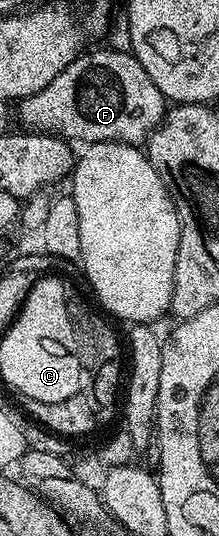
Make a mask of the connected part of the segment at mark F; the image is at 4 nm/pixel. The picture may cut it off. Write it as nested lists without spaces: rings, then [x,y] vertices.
[[[102,46],[96,52],[84,51],[45,90],[24,96],[17,104],[17,120],[35,134],[54,134],[68,141],[84,140],[84,145],[113,140],[121,144],[142,145],[152,130],[163,123],[169,107],[168,97],[153,86],[145,66],[130,52],[117,52]]]

